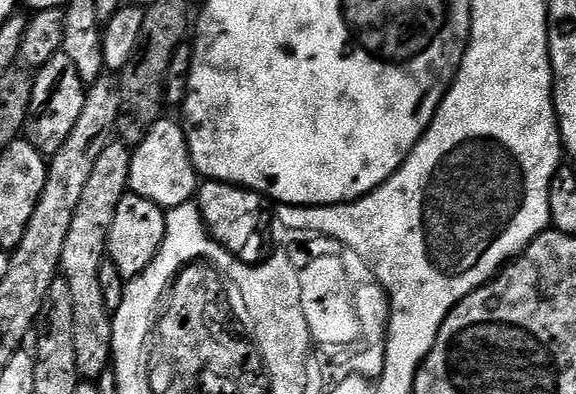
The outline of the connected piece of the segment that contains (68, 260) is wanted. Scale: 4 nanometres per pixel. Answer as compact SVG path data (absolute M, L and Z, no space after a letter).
M114 141L99 153L91 177L87 177L87 189L75 209L71 229L67 233L67 245L63 245L61 271L67 280L72 293L72 304L75 308L75 351L77 368L80 374L101 375L111 359L111 315L103 299L101 265L106 262L109 246L111 221L115 221L115 209L119 201L129 191L129 174L133 152L120 141Z

